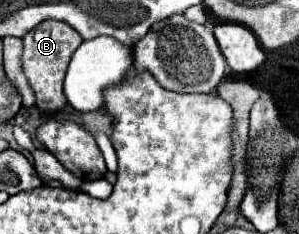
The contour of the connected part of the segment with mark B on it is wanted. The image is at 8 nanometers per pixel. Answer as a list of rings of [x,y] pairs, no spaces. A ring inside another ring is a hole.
[[[45,20],[32,29],[29,34],[23,36],[23,72],[37,96],[37,108],[45,112],[61,110],[67,100],[63,94],[63,78],[67,72],[67,64],[71,60],[71,54],[77,50],[79,42],[83,38],[65,22],[59,20]]]

